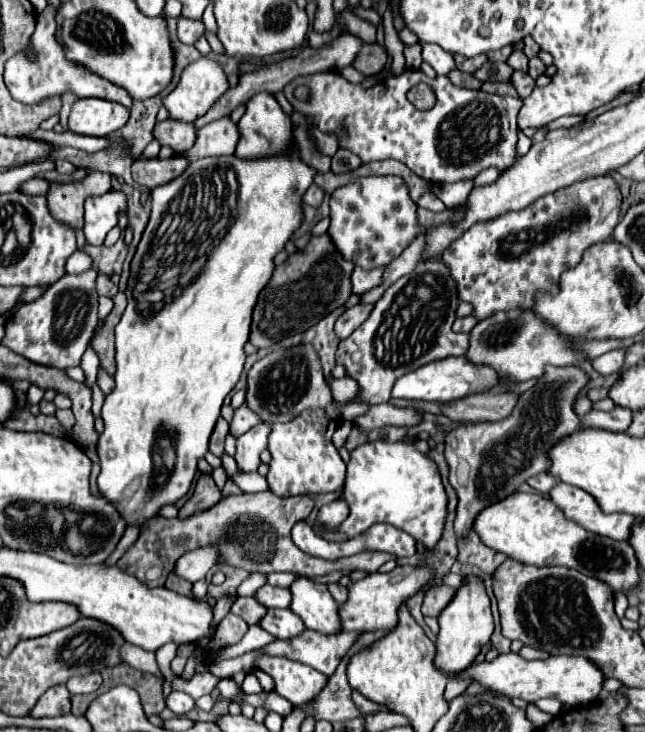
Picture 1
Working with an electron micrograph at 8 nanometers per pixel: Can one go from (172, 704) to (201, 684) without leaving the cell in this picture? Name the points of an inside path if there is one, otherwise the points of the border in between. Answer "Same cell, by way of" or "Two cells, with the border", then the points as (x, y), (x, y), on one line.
Two cells, with the border (175, 690), (183, 691), (184, 693), (187, 693), (188, 695), (190, 695), (190, 697), (193, 697), (196, 700)

